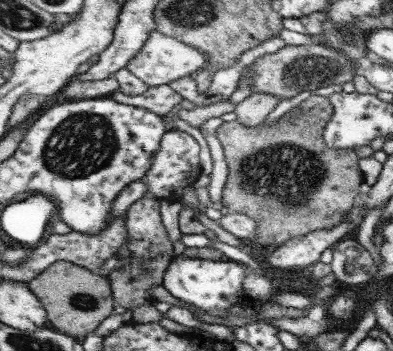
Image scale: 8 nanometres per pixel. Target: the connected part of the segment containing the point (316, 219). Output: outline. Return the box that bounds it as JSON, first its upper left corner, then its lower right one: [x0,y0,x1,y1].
[215,95,364,246]

